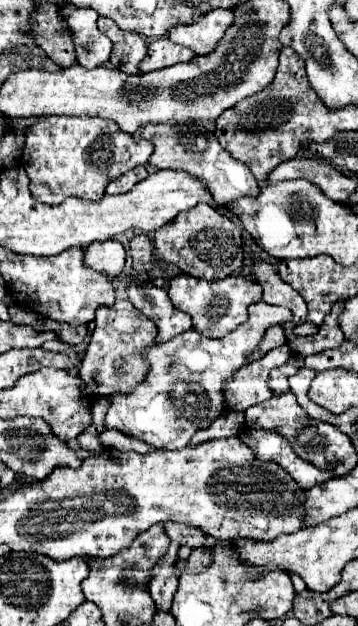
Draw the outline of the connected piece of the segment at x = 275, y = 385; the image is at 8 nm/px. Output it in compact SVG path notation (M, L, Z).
M286 362L284 366L280 366L280 368L274 368L272 372L270 372L270 378L268 378L268 386L270 386L270 390L274 392L274 396L282 396L282 394L286 394L290 388L288 388L288 378L292 376L292 374L296 374L298 372L298 368L294 366L294 364L290 364L290 362Z

